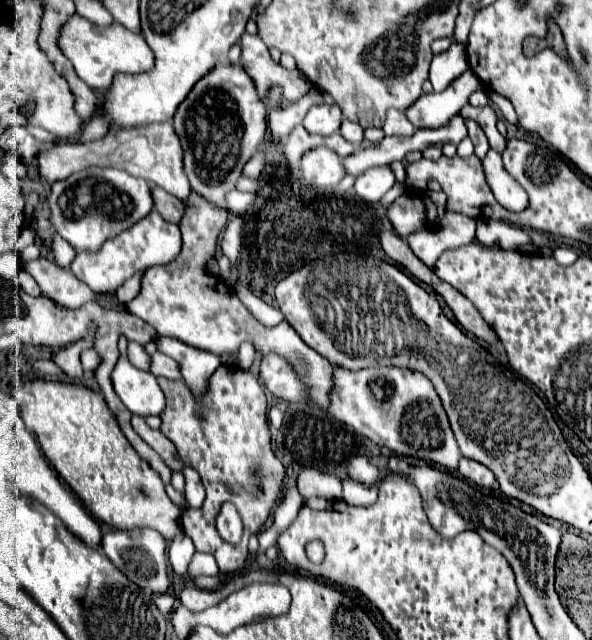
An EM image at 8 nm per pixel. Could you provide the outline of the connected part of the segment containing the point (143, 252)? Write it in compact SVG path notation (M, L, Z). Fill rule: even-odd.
M151 211L151 215L135 223L131 229L121 231L119 235L107 239L97 253L77 251L71 263L71 271L79 281L89 285L95 293L115 293L137 271L143 271L155 265L167 265L179 255L179 251L181 251L179 227L163 221L163 217L157 211Z

